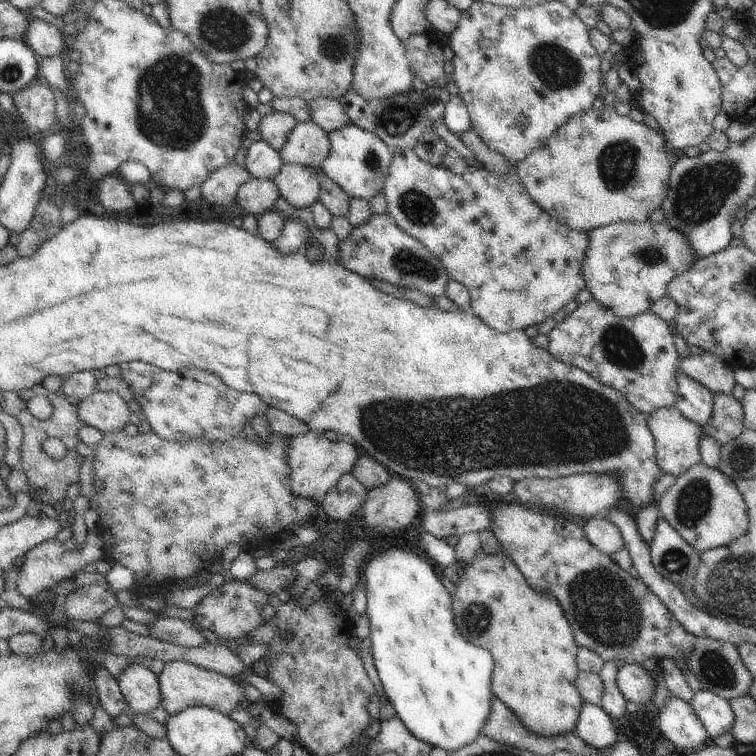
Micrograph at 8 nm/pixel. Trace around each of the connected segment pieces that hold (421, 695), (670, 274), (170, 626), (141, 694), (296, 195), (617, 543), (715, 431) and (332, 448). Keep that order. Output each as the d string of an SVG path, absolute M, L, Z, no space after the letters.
M406 543L370 555L362 566L360 578L366 590L372 655L384 695L412 736L450 754L481 736L480 732L490 716L492 698L495 698L490 684L494 662L486 650L468 642L458 631L451 595L440 582L437 570L429 557Z
M649 218L640 222L614 222L590 232L590 246L586 250L586 260L582 262L582 274L586 287L593 299L608 308L620 318L636 318L650 311L653 304L667 295L670 282L692 268L698 260L690 242L678 230L668 226L668 220L654 222Z
M158 618L154 624L150 622L147 626L153 637L176 645L183 645L186 648L200 648L208 643L202 632L187 620Z
M132 662L121 672L119 686L126 700L127 712L132 716L151 715L160 707L160 686L147 663Z
M296 162L284 164L273 182L282 198L298 212L305 211L319 201L319 194L326 176L322 168L310 168Z
M605 512L588 519L586 526L582 528L590 544L596 546L603 554L612 556L625 545L620 530L606 520Z
M713 394L714 412L706 422L704 432L715 439L720 446L729 444L742 435L744 410L733 394Z
M311 431L296 438L288 436L286 438L286 464L290 464L292 494L321 504L326 492L337 484L344 474L351 473L358 458L358 448L348 438L334 442L328 440L324 433L314 434Z

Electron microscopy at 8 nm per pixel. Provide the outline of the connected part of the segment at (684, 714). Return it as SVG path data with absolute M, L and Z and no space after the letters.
M668 698L666 702L664 702L664 706L659 709L658 712L658 728L662 732L662 735L666 737L669 741L671 741L674 746L678 749L686 750L693 748L694 751L700 749L701 746L705 744L709 744L711 741L708 737L708 732L706 732L706 728L704 728L704 724L700 722L700 718L694 712L694 708L684 700L680 700L680 698Z

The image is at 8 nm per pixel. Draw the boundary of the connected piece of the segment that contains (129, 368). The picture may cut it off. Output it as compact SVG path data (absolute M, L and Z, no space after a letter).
M122 362L119 367L120 379L128 384L136 404L144 410L143 417L160 438L180 442L204 437L211 442L225 442L243 435L244 426L250 424L254 416L266 417L269 406L258 394L229 388L210 370L182 368L166 372L144 362Z

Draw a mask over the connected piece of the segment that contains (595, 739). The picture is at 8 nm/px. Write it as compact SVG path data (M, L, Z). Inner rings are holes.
M588 702L582 704L575 734L596 750L612 749L618 742L610 716L607 716L599 705Z

